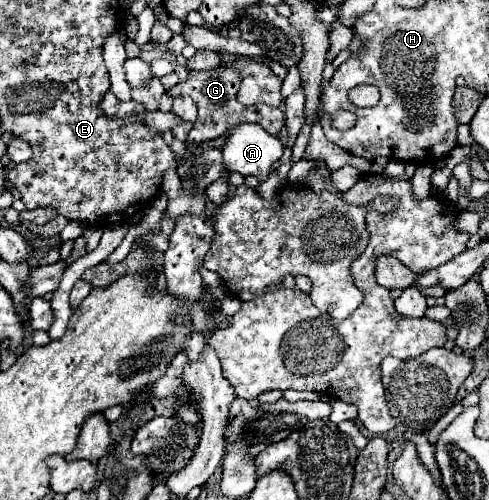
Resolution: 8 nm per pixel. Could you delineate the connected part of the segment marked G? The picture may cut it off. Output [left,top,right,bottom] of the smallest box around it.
[178,64,284,144]

